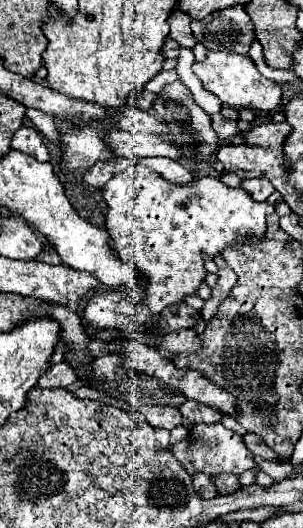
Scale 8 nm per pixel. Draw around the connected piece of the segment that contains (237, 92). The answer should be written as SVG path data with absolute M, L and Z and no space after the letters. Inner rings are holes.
M210 51L206 61L194 63L192 71L196 77L202 81L202 85L212 91L224 105L230 107L244 107L244 109L254 109L254 111L264 111L270 113L280 105L280 85L274 81L268 81L260 71L256 69L254 61L244 55L228 53L228 51Z

